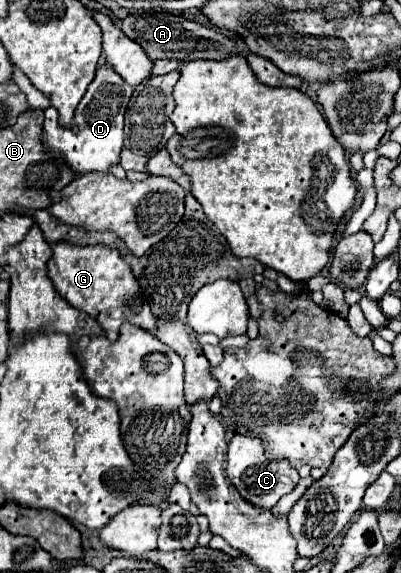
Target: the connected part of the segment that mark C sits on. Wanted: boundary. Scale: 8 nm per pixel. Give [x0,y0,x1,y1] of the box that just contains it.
[227,434,299,508]

